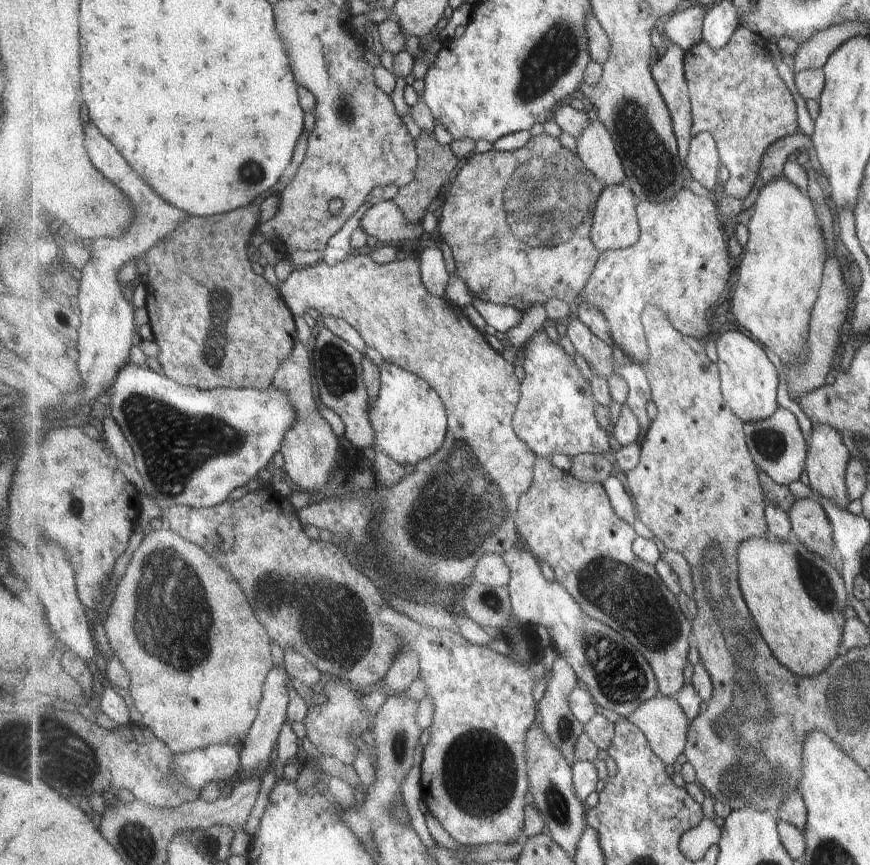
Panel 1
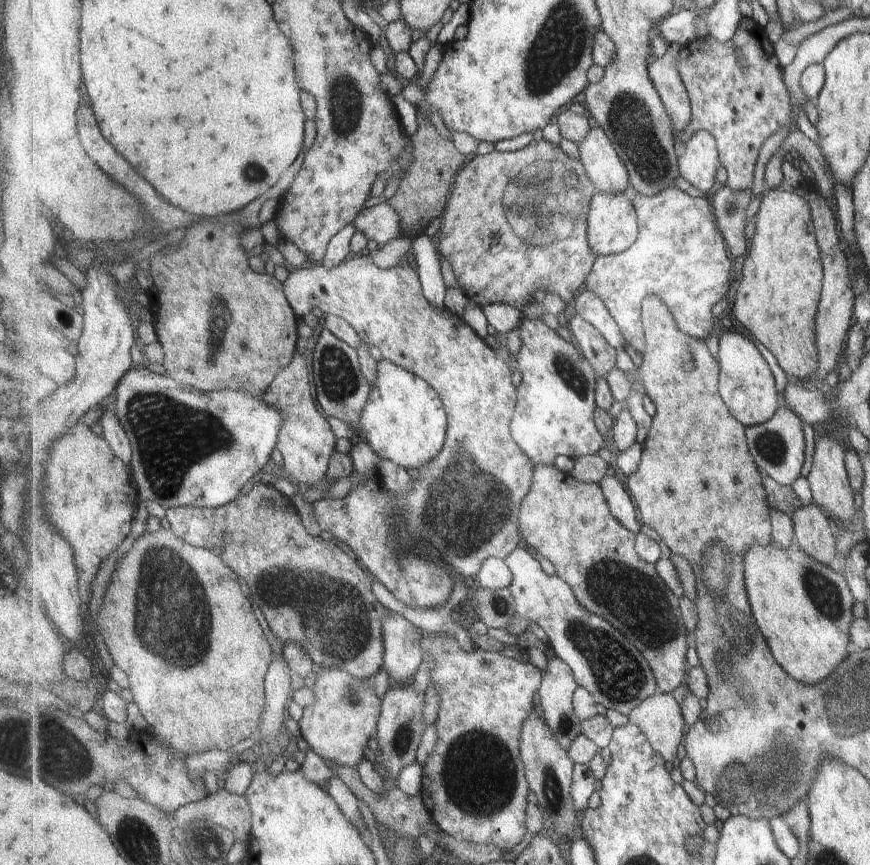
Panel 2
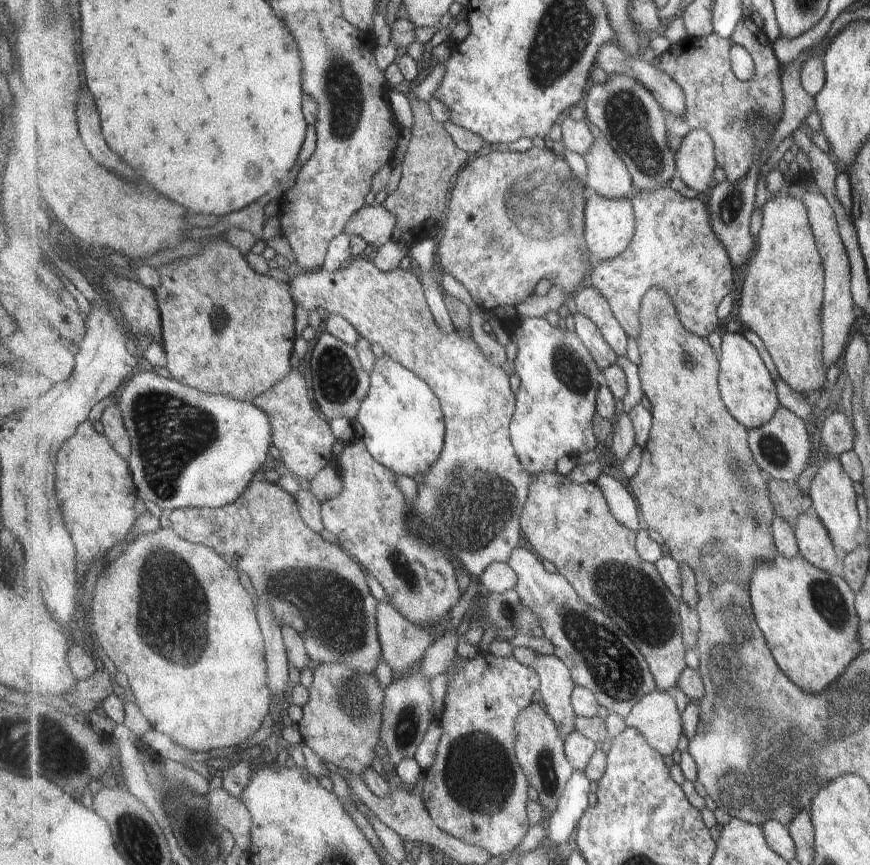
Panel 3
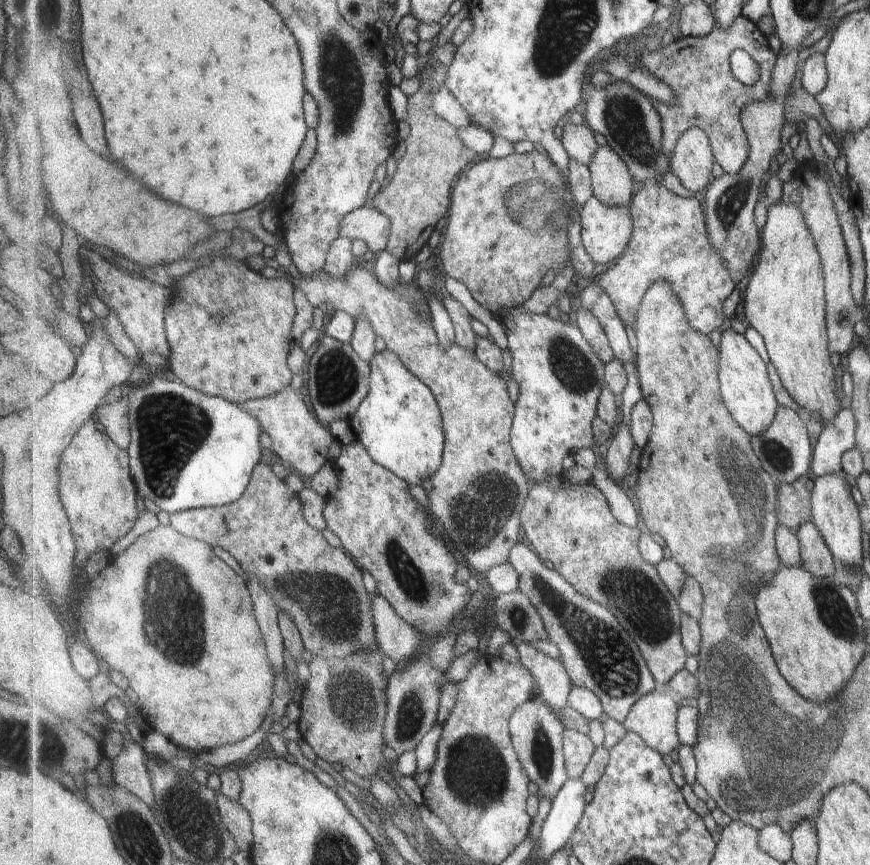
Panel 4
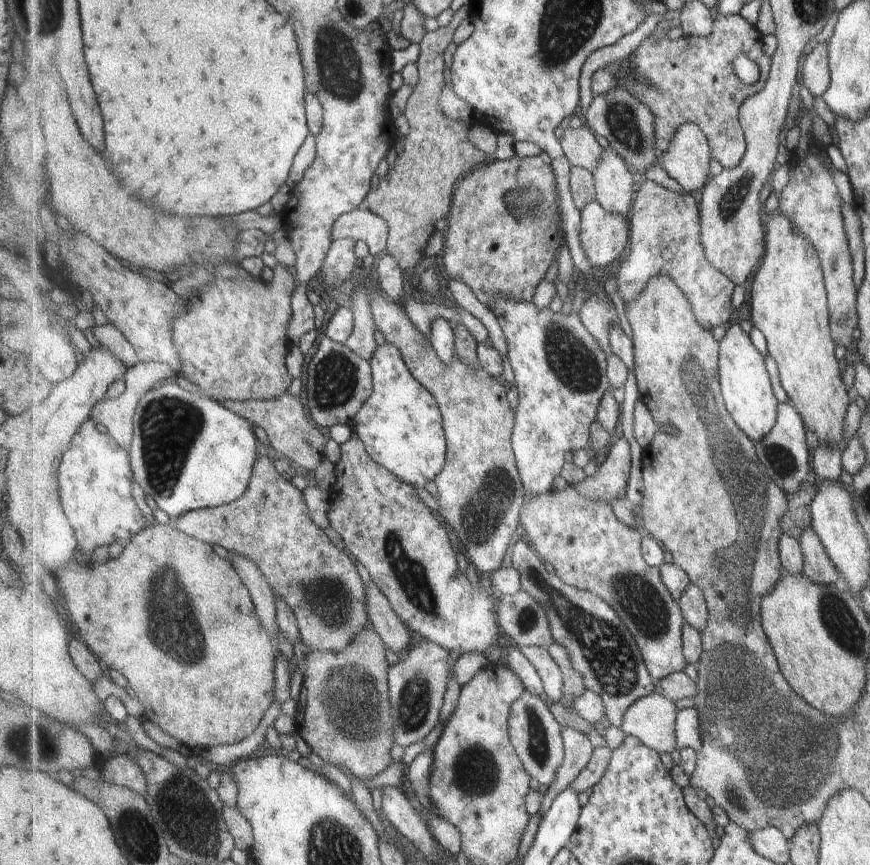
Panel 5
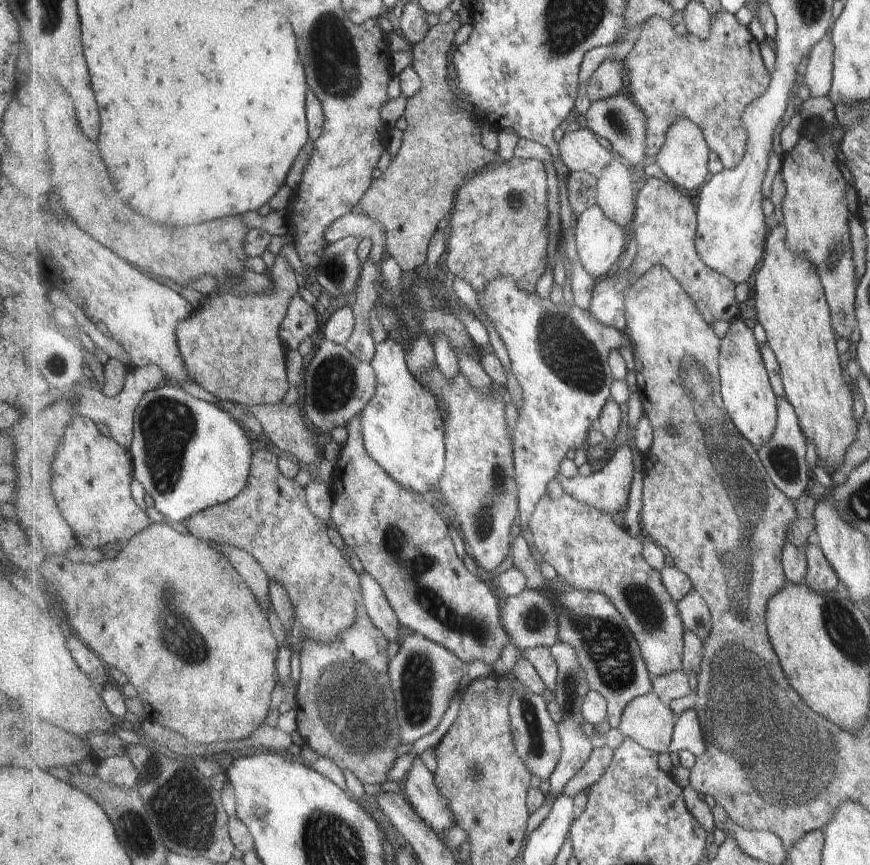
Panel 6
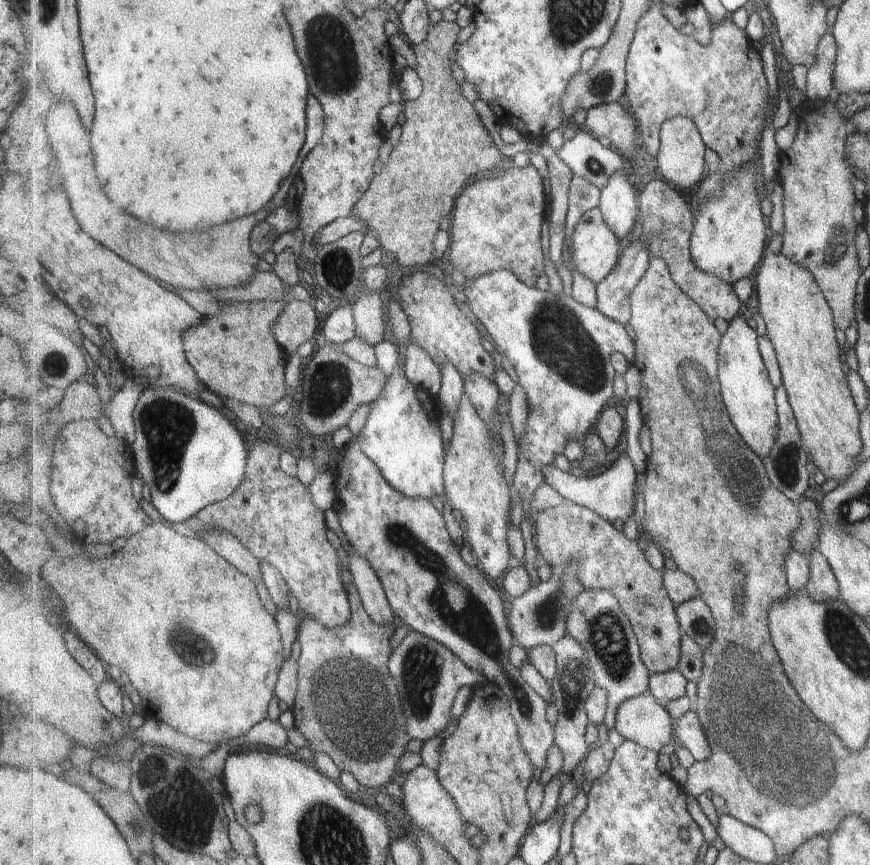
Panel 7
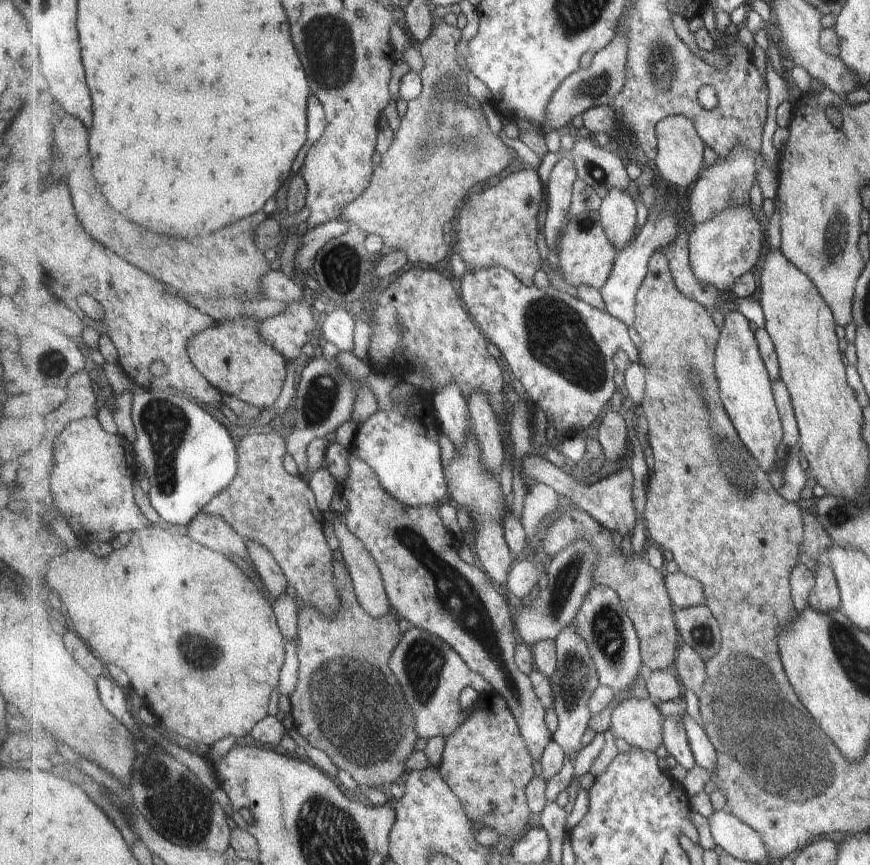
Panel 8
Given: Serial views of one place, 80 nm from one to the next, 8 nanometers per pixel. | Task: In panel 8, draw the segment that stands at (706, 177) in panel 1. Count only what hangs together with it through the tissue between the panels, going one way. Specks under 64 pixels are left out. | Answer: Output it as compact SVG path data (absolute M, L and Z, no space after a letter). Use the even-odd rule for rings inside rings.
M673 115L665 117L658 122L658 157L655 160L655 166L662 177L675 184L675 186L689 186L691 182L697 182L702 169L705 167L703 160L703 150L706 143L702 135L698 133L695 123L685 115Z

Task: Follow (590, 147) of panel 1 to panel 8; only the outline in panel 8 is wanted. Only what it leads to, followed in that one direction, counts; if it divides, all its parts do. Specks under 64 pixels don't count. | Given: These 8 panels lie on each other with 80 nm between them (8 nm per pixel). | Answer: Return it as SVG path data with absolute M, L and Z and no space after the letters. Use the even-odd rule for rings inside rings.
M611 189L609 196L602 200L599 210L602 225L617 252L633 242L637 236L637 206L635 200L624 190Z

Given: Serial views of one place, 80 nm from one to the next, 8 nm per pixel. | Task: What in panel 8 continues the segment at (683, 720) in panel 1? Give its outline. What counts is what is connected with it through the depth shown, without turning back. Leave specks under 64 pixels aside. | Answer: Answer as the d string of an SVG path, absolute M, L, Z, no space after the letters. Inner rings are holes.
M651 698L625 699L614 708L609 730L631 747L655 752L664 744L665 719Z

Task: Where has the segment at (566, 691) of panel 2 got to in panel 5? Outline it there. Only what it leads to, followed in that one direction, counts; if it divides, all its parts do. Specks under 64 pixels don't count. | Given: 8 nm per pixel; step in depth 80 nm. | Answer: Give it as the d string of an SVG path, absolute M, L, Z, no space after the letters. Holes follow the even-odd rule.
M538 646L520 649L543 679L549 702L560 703L564 695L564 678L558 662L547 649Z

